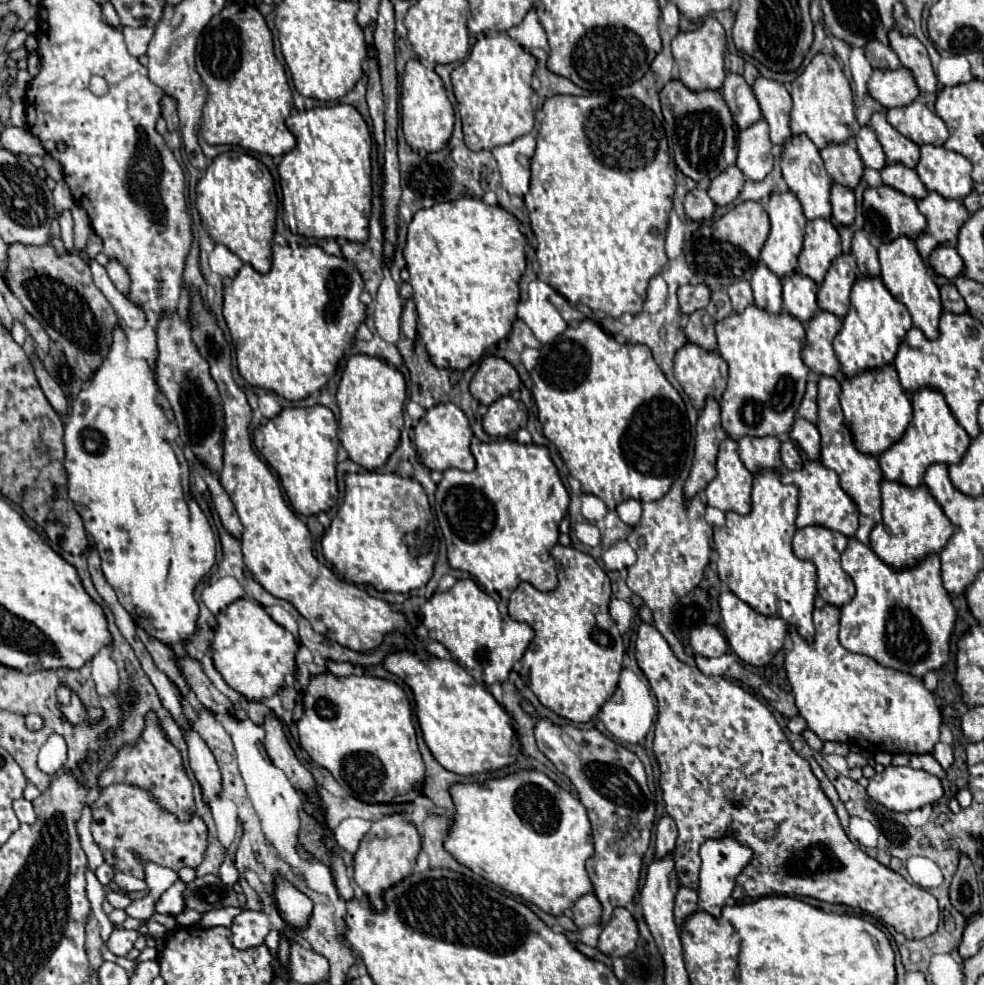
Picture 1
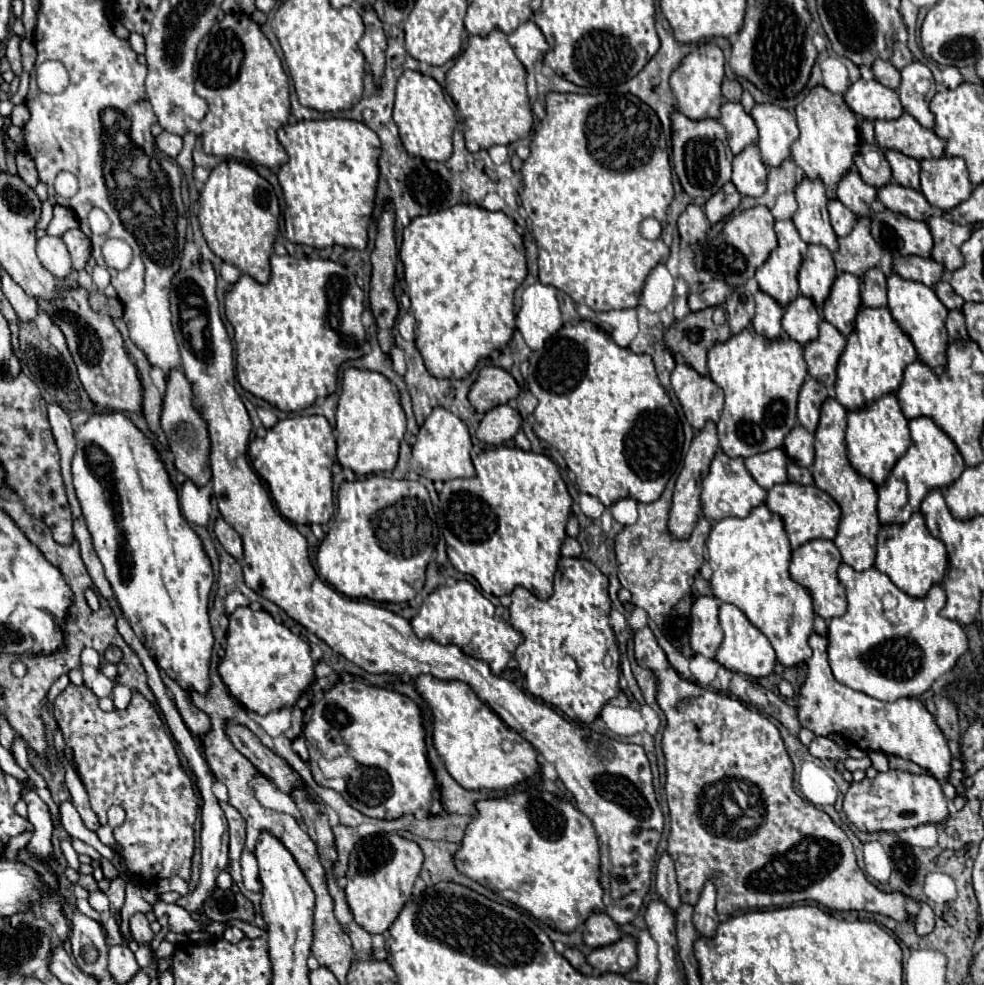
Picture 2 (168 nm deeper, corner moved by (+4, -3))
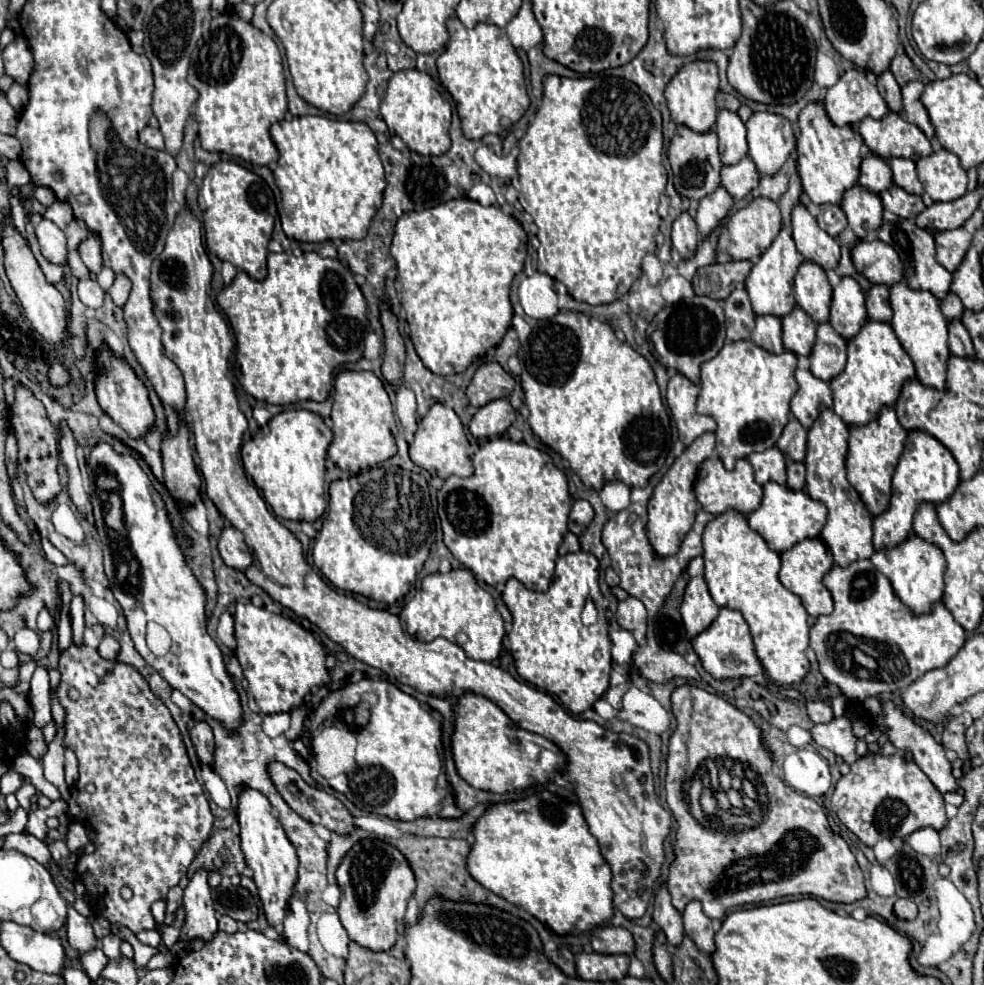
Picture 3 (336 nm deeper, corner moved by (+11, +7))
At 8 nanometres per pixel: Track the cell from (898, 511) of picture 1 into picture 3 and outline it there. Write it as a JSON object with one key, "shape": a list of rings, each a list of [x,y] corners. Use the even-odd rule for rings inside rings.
{"shape":[[[910,535],[904,543],[900,543],[894,549],[882,549],[870,557],[870,561],[876,565],[878,571],[882,571],[896,593],[896,597],[914,613],[914,615],[926,615],[930,613],[934,603],[942,603],[944,595],[944,555],[934,545],[928,545],[926,541],[920,541],[920,537]]]}

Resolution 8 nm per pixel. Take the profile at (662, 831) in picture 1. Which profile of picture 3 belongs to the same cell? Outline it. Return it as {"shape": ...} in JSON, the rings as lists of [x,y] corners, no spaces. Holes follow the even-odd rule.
{"shape":[[[660,887],[656,897],[654,897],[654,923],[658,929],[664,933],[666,941],[672,947],[678,947],[684,939],[684,929],[682,929],[682,915],[676,911],[670,903],[670,893],[666,887]]]}

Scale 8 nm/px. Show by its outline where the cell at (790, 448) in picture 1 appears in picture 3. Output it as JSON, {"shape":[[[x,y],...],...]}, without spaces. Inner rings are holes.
{"shape":[[[788,463],[788,487],[794,491],[802,491],[806,481],[804,481],[804,465],[802,463]]]}

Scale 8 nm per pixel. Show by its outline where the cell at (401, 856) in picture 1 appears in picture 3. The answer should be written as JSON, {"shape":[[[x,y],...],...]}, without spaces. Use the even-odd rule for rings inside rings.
{"shape":[[[364,839],[360,843],[356,843],[348,855],[344,857],[342,865],[336,871],[336,879],[338,879],[338,887],[340,887],[340,905],[338,905],[338,915],[340,921],[348,933],[348,937],[358,943],[360,947],[368,949],[368,951],[390,951],[396,943],[398,937],[398,925],[402,925],[404,913],[406,913],[406,905],[410,901],[410,897],[414,895],[416,889],[416,879],[412,869],[408,867],[408,863],[404,861],[402,853],[398,849],[394,849],[392,845],[378,841],[378,839]]]}

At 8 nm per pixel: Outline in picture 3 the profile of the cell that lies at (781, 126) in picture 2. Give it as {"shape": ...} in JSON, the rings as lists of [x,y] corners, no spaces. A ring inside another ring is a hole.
{"shape":[[[760,111],[748,119],[746,129],[750,145],[748,155],[754,161],[758,173],[770,177],[776,175],[796,147],[792,123],[780,115]]]}

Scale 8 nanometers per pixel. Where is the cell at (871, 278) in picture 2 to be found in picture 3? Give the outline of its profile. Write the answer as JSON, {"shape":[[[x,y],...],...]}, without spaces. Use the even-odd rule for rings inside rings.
{"shape":[[[874,285],[866,293],[866,307],[868,307],[870,321],[890,323],[890,319],[892,319],[892,307],[890,307],[888,297],[890,297],[890,293],[888,293],[886,285]]]}

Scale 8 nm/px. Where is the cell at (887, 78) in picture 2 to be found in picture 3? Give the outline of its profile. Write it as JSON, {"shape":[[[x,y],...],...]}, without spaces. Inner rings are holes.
{"shape":[[[884,71],[878,77],[878,91],[884,97],[888,109],[892,113],[900,113],[902,115],[902,95],[900,95],[900,85],[896,83],[894,75],[890,71]]]}

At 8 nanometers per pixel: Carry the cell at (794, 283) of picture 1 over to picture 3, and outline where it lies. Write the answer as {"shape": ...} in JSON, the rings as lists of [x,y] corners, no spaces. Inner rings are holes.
{"shape":[[[794,307],[792,313],[788,313],[782,319],[782,339],[784,347],[794,355],[810,355],[812,347],[816,343],[816,323],[800,309]]]}

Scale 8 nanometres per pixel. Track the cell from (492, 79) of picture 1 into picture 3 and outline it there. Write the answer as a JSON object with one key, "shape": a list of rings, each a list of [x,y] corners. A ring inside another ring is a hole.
{"shape":[[[450,17],[446,21],[446,29],[450,33],[450,41],[448,41],[446,49],[442,51],[442,55],[438,57],[436,67],[438,67],[442,85],[446,85],[446,89],[450,91],[450,95],[456,103],[456,111],[462,121],[464,135],[468,139],[482,139],[488,133],[502,133],[502,131],[510,129],[526,113],[530,99],[528,99],[528,91],[526,91],[522,61],[516,55],[516,49],[512,47],[512,43],[508,41],[506,31],[496,25],[488,25],[488,23],[480,23],[474,29],[466,29],[458,17]]]}

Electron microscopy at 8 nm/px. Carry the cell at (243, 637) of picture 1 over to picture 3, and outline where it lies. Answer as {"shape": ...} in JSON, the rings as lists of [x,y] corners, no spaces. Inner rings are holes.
{"shape":[[[236,603],[234,633],[238,643],[236,657],[262,715],[290,713],[304,703],[304,697],[312,687],[324,687],[330,683],[326,651],[322,643],[316,641],[312,631],[306,631],[302,625],[284,619],[282,615],[270,613],[264,607]]]}

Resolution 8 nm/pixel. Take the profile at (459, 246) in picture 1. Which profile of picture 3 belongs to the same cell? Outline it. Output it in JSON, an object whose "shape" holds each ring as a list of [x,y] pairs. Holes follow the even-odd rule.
{"shape":[[[452,199],[432,209],[404,213],[396,223],[390,255],[398,267],[402,307],[412,331],[410,339],[418,357],[432,373],[442,377],[462,373],[476,357],[482,357],[488,347],[496,347],[506,335],[514,315],[510,285],[514,275],[524,267],[526,233],[500,207],[484,207],[472,199]]]}

